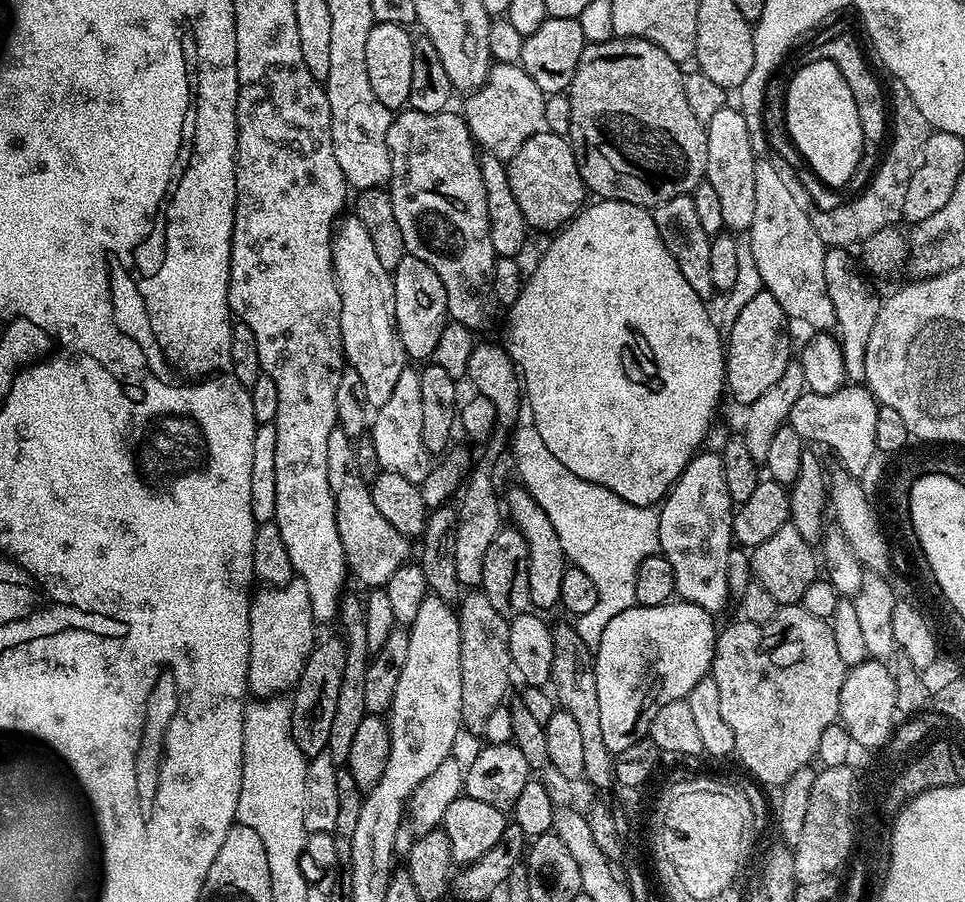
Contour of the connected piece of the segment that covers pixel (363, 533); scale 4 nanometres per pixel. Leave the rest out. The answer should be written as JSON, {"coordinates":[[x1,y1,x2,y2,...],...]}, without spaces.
{"coordinates":[[337,426,330,434,330,442,326,442,326,478,330,478,330,490,334,494,334,514,338,522,338,538,342,538,342,550,346,554,346,562,348,563,348,571,353,577,364,583,368,588,379,588,388,583,390,574,394,574,394,570,398,570,398,566,409,563,414,548,410,545,409,537,398,534,398,530,394,530,394,526,390,526,390,522,386,522,386,518,382,518,382,513,378,511,378,506,374,506,372,501,372,493,369,485,359,477,357,463,355,461,353,437,345,434,342,429]]}

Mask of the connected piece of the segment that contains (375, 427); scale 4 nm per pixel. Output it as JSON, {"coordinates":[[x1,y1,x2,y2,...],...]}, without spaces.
{"coordinates":[[412,366,404,367,402,374,398,374,398,382,395,383,390,398,376,410,376,417,370,429,381,469,386,472,400,474,402,478,406,478,406,482,417,486,427,478,428,472,434,463,433,453,428,452,426,446,422,443,422,397,419,376,420,373,416,368,412,369]]}

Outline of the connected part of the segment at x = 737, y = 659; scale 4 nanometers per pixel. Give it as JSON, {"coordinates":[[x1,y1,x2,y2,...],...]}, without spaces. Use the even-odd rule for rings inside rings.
{"coordinates":[[799,603,777,607,774,618,770,618,770,622,759,624,758,622,750,622,743,618,736,618,733,624,728,624,725,628,723,625,719,629,710,675,714,682,718,682,722,718,726,718,726,723,730,725,730,730,734,730,735,759,738,758,744,763,745,770,754,779,761,780,764,784,783,786,792,774,813,763,816,751,818,750,818,741,822,738,822,730,826,730,826,726,837,723,840,715,840,695,842,694,842,682,844,681,845,671,842,658,838,654,838,646,834,643,831,623,822,618,814,618,814,614,809,614]]}

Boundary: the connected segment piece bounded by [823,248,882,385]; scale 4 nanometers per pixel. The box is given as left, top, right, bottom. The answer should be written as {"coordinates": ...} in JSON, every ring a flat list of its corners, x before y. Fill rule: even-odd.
{"coordinates":[[828,248,823,265,827,294,830,295,830,302,834,304,836,332,843,354,843,365,846,366,847,381,851,385,863,385,866,378,866,347,870,342,870,333,874,330,875,319,878,318,882,298,860,274,861,269,858,264,856,266,852,254,846,248]]}

